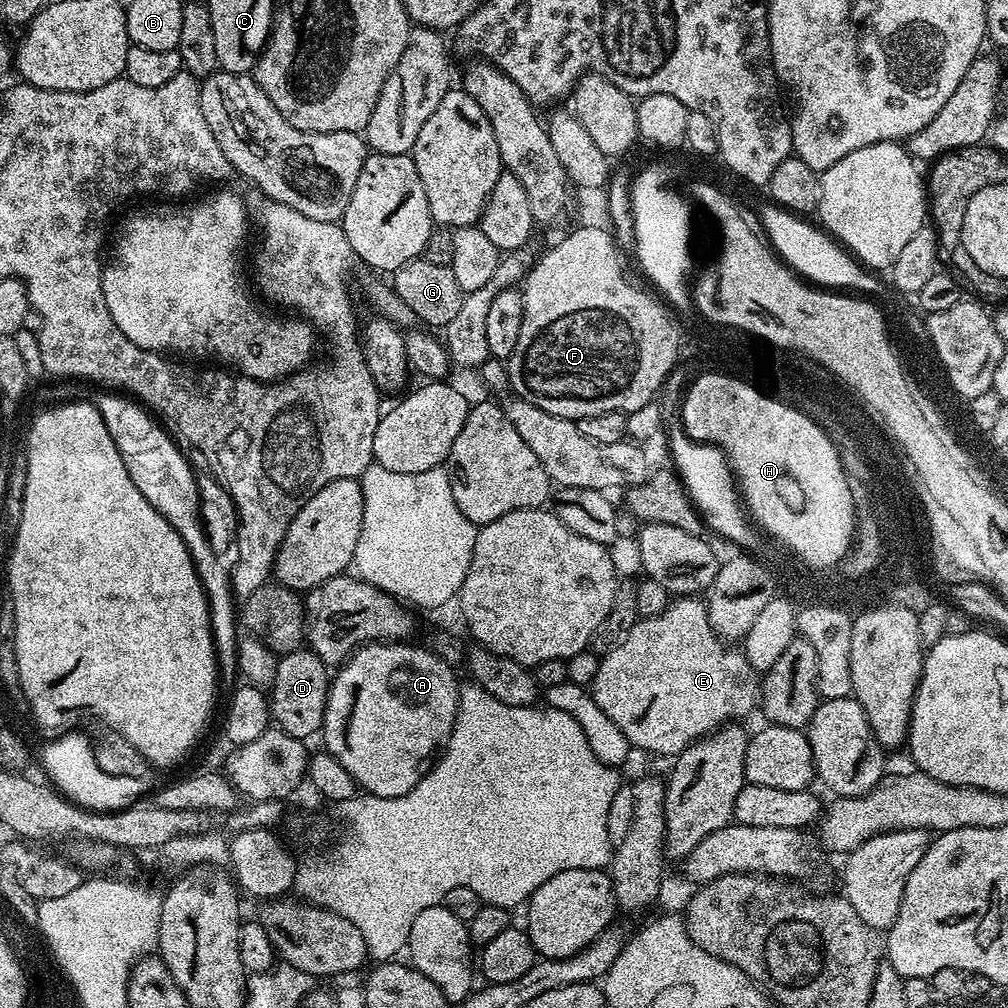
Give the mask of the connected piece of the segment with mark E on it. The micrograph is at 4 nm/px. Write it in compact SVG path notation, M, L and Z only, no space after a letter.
M676 598L657 616L637 619L636 625L599 657L590 691L594 702L625 734L631 747L675 758L695 740L715 732L725 722L736 722L758 704L758 673L735 643L726 642L710 626L703 599Z

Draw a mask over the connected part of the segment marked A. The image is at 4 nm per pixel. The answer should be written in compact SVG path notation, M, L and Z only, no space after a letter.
M412 642L359 645L335 669L328 685L322 725L323 747L341 762L365 793L374 796L401 796L409 792L424 775L429 761L448 743L448 735L456 721L462 684L452 673L455 672L453 665L447 664L431 647L419 648L408 643Z

